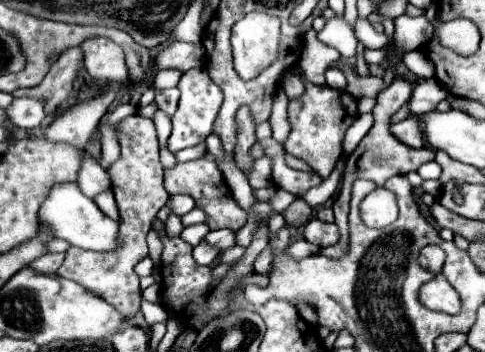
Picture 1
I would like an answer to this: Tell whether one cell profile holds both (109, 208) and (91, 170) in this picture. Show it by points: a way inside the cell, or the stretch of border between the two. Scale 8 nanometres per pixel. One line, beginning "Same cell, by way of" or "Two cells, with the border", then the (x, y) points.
Two cells, with the border (93, 198), (96, 197), (98, 193), (103, 193), (104, 191), (111, 189)

